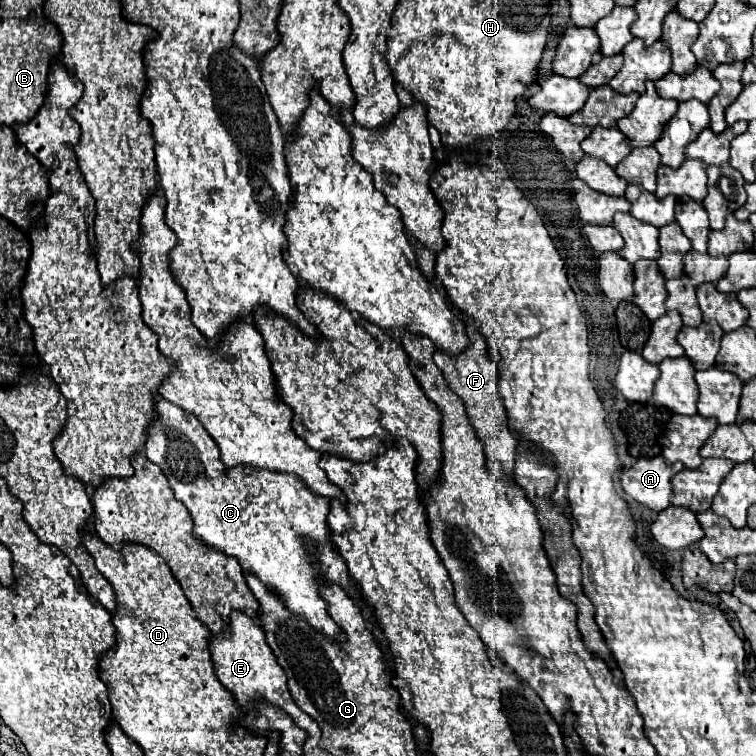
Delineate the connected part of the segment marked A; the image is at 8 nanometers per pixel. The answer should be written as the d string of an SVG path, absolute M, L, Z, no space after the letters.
M661 456L639 458L621 474L621 486L635 502L661 512L671 502L671 476L679 470L683 470L683 464L665 464Z

